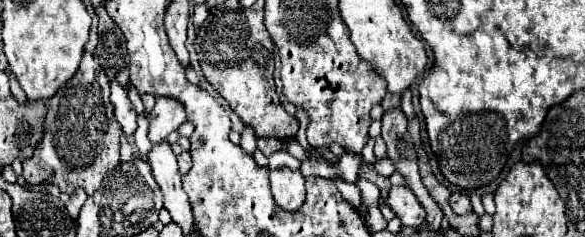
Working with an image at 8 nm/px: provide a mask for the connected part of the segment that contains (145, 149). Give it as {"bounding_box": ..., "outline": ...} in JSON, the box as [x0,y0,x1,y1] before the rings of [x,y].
{"bounding_box":[133,113,152,161],"outline":[[[146,113],[137,115],[137,125],[137,129],[133,135],[133,141],[139,150],[141,159],[148,161],[147,155],[151,150],[152,144],[148,139],[149,121]]]}

